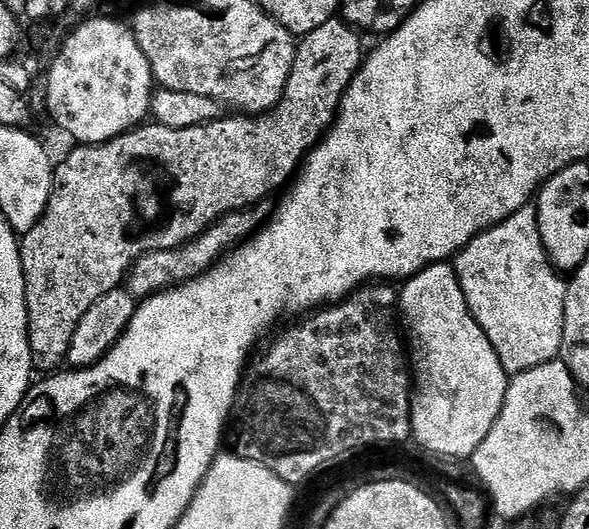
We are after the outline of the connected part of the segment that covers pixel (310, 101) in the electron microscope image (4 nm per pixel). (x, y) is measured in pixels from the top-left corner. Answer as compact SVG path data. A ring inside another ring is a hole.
M335 18L324 22L324 26L316 26L306 36L301 37L296 44L296 58L292 66L292 74L284 78L286 85L282 88L282 101L271 110L267 116L230 116L213 120L211 124L201 124L191 128L169 128L157 122L143 122L131 132L123 136L112 138L103 144L84 144L71 147L71 152L57 161L54 169L54 188L48 198L47 208L35 226L21 237L22 269L24 270L24 286L26 287L26 305L28 306L28 334L30 335L30 353L34 359L35 369L42 374L50 374L61 369L67 363L66 355L72 343L72 336L76 333L76 326L84 314L88 313L93 305L104 294L123 283L122 278L126 271L133 269L142 256L149 252L168 251L169 248L178 248L194 240L201 232L205 232L215 221L223 219L230 212L241 212L253 209L269 192L281 189L302 167L308 153L316 147L320 137L329 129L342 102L342 95L354 81L354 75L362 69L364 51L362 52L363 37L351 28L345 20Z

